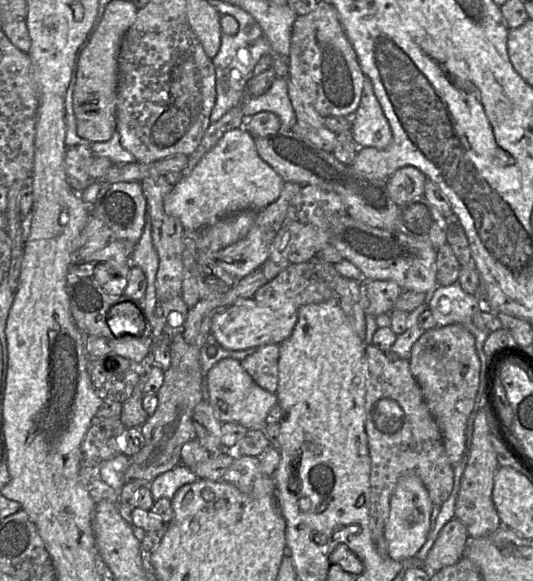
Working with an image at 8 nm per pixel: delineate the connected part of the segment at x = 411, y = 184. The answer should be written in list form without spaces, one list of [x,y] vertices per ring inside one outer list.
[[[413,166],[398,169],[386,180],[386,187],[392,200],[400,206],[424,195],[426,175]]]

